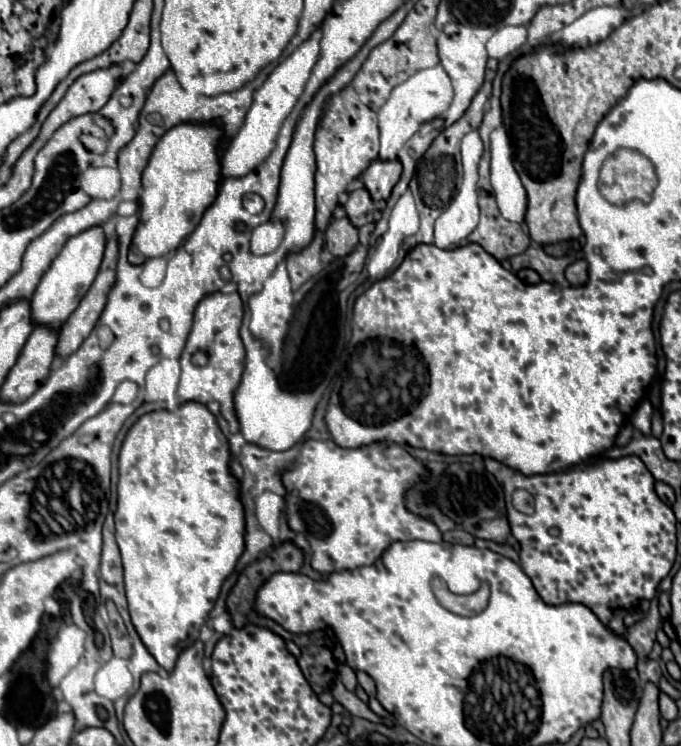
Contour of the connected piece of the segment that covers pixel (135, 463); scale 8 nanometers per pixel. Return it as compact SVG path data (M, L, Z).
M199 402L181 404L175 412L143 414L127 432L118 458L117 544L123 558L125 590L131 622L161 668L173 670L179 652L199 638L207 614L215 606L223 580L245 550L245 512L237 498L237 480L229 470L229 444L215 416Z

